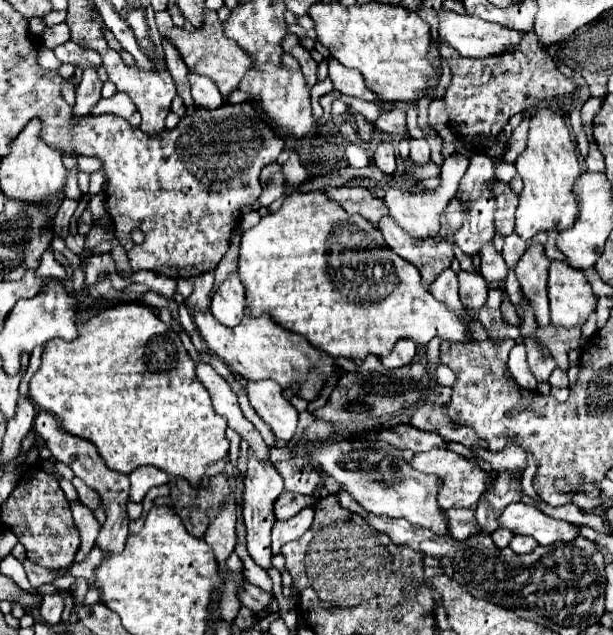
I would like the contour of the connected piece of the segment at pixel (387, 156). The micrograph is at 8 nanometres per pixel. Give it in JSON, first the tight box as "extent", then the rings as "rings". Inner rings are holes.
{"extent":[374,141,396,175],"rings":[[[393,141],[380,142],[374,151],[376,167],[386,175],[392,175],[396,169],[396,155],[394,155]]]}

